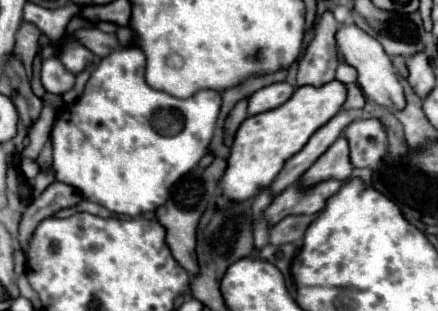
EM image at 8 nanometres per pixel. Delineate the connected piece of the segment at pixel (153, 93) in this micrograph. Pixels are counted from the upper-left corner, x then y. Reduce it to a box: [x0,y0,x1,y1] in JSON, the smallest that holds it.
[52,47,220,217]

